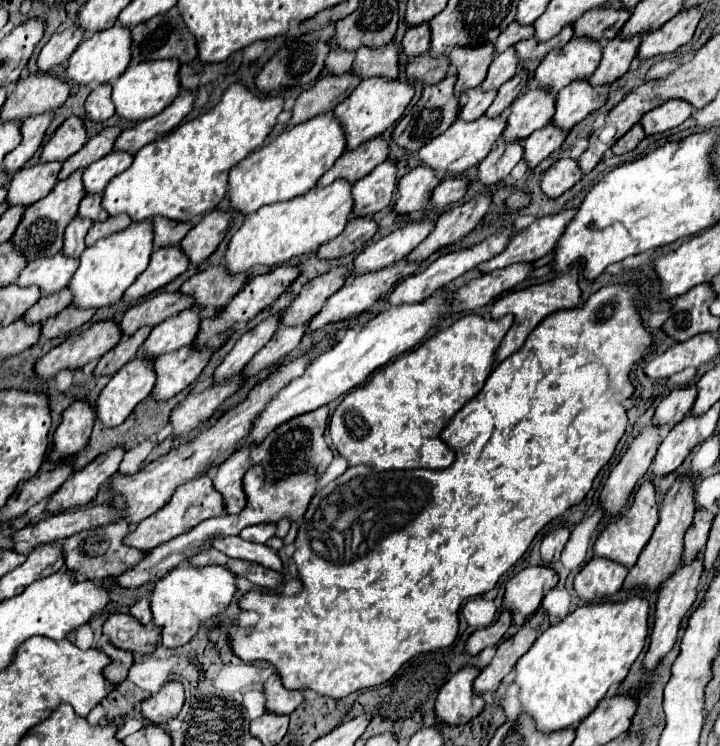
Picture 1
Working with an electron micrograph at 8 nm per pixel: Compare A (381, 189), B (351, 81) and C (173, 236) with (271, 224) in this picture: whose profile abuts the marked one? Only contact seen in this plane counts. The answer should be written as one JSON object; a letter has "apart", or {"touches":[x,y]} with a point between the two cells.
{"A":{"touches":[352,200]},"B":"apart","C":"apart"}

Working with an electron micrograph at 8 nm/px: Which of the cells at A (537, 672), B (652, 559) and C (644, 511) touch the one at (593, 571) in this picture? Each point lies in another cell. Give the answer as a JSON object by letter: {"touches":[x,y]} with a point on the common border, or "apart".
{"A":{"touches":[596,602]},"B":{"touches":[625,578]},"C":{"touches":[613,560]}}

